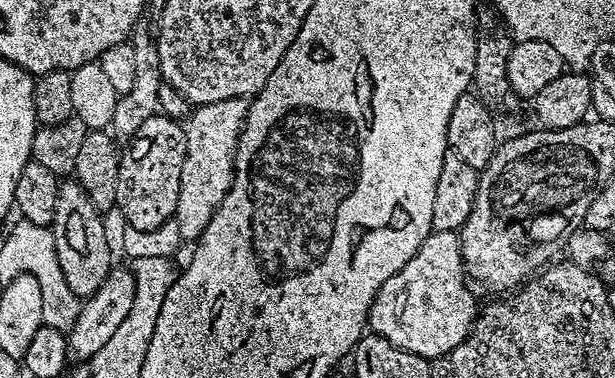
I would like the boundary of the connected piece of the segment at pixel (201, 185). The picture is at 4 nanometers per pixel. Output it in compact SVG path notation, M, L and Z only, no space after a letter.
M231 98L214 104L195 107L192 123L187 123L188 156L180 177L180 199L176 205L174 222L180 225L184 238L199 239L212 212L231 189L234 173L234 153L239 141L240 129L248 114L248 98Z

